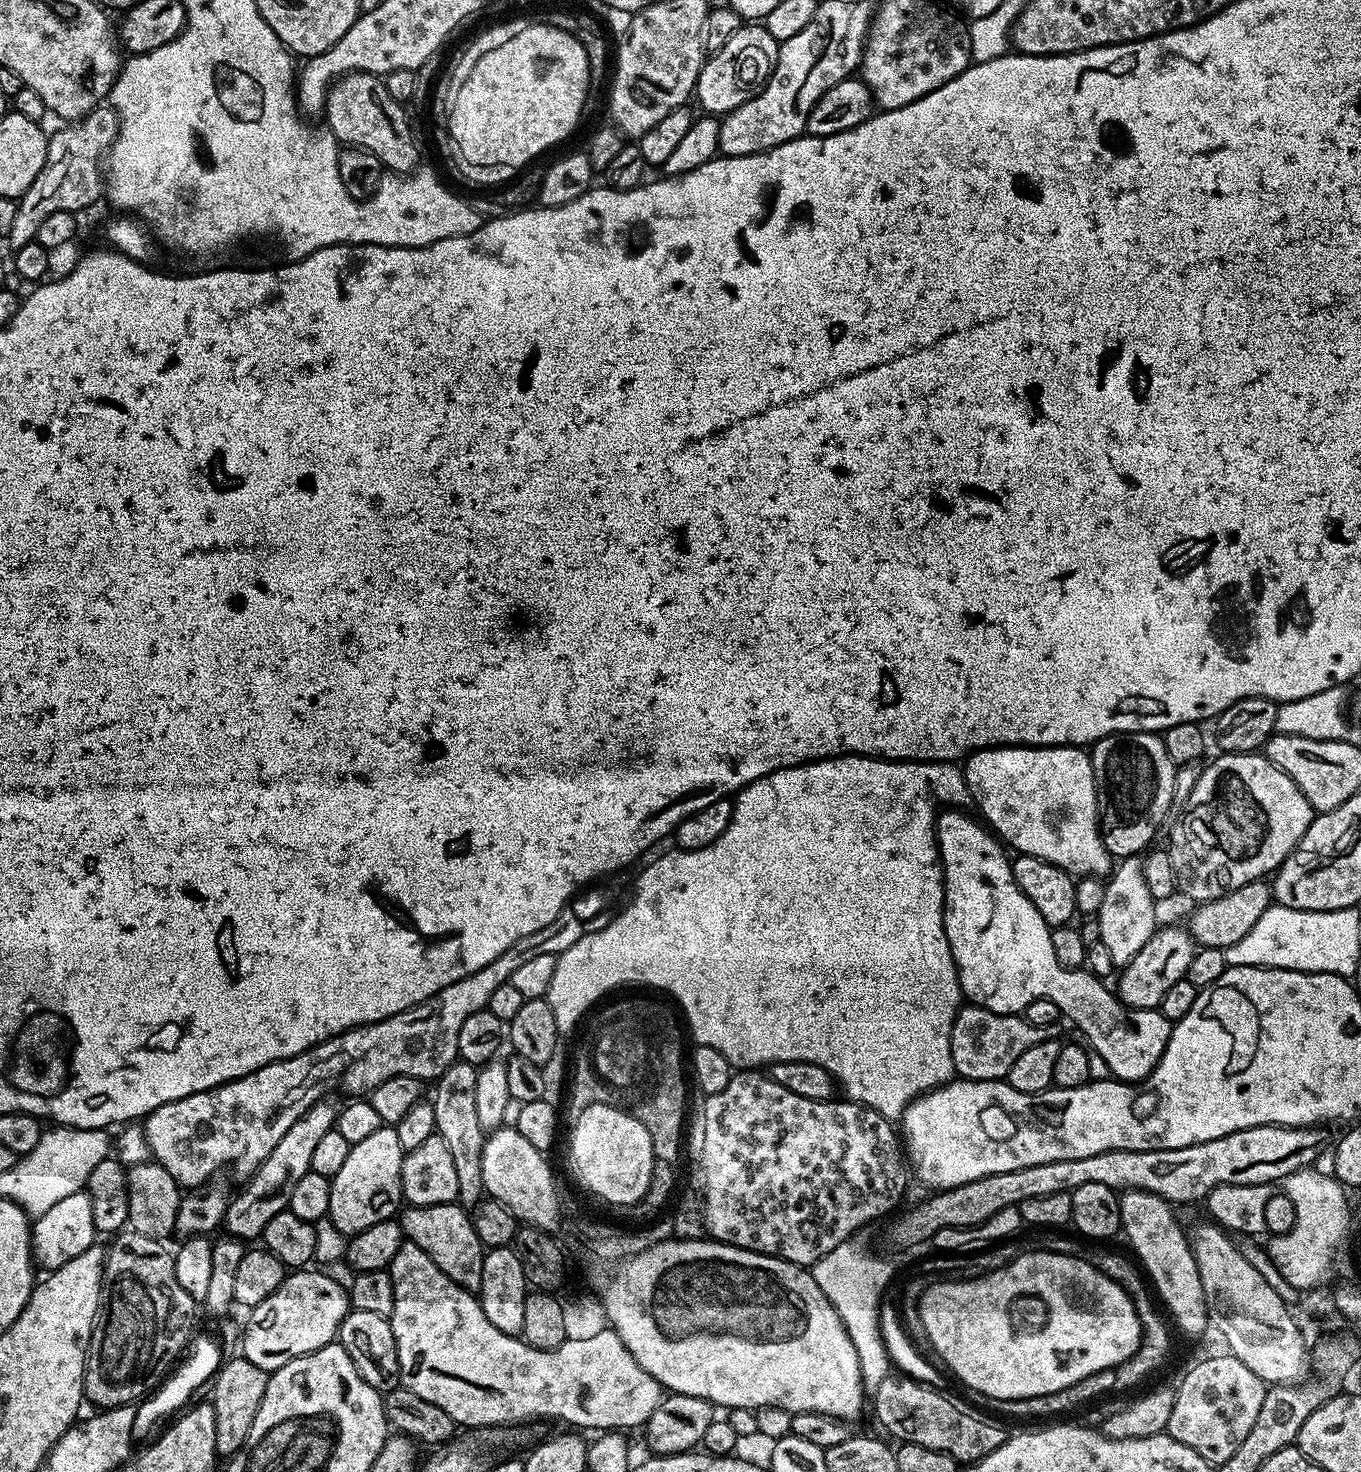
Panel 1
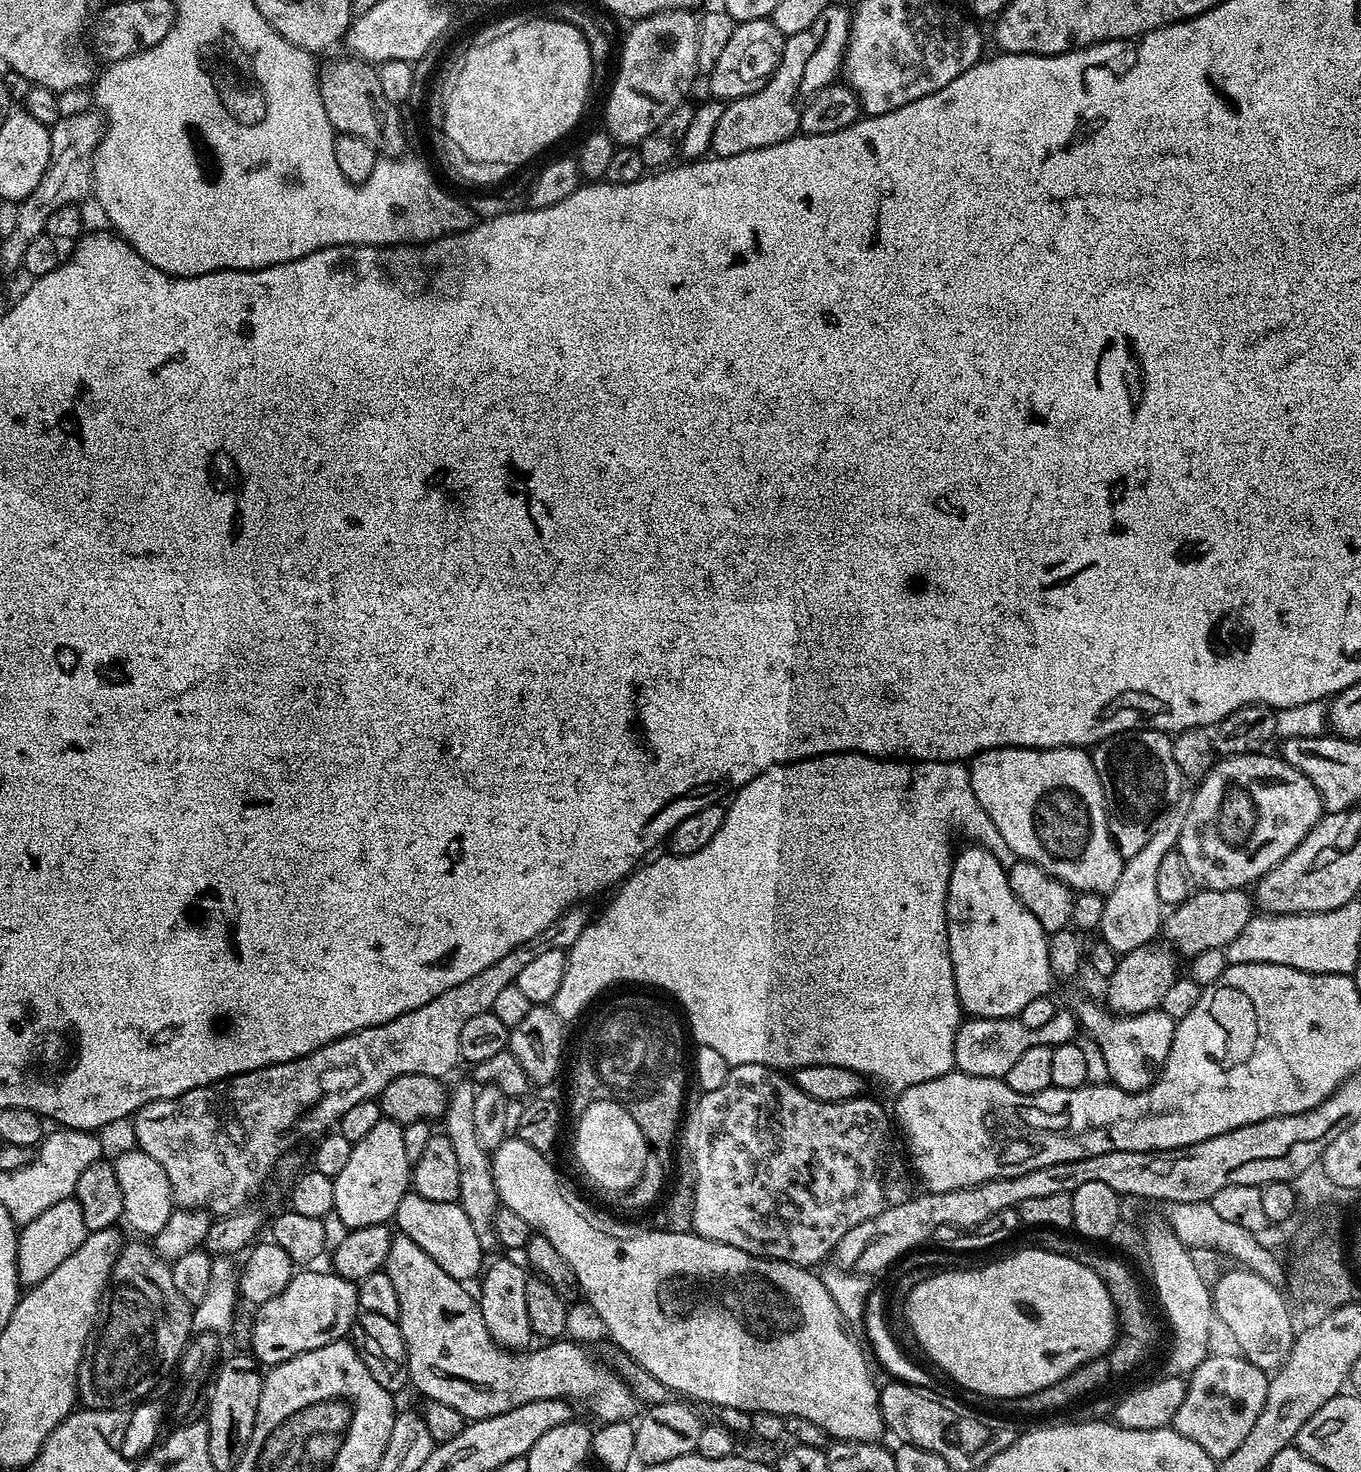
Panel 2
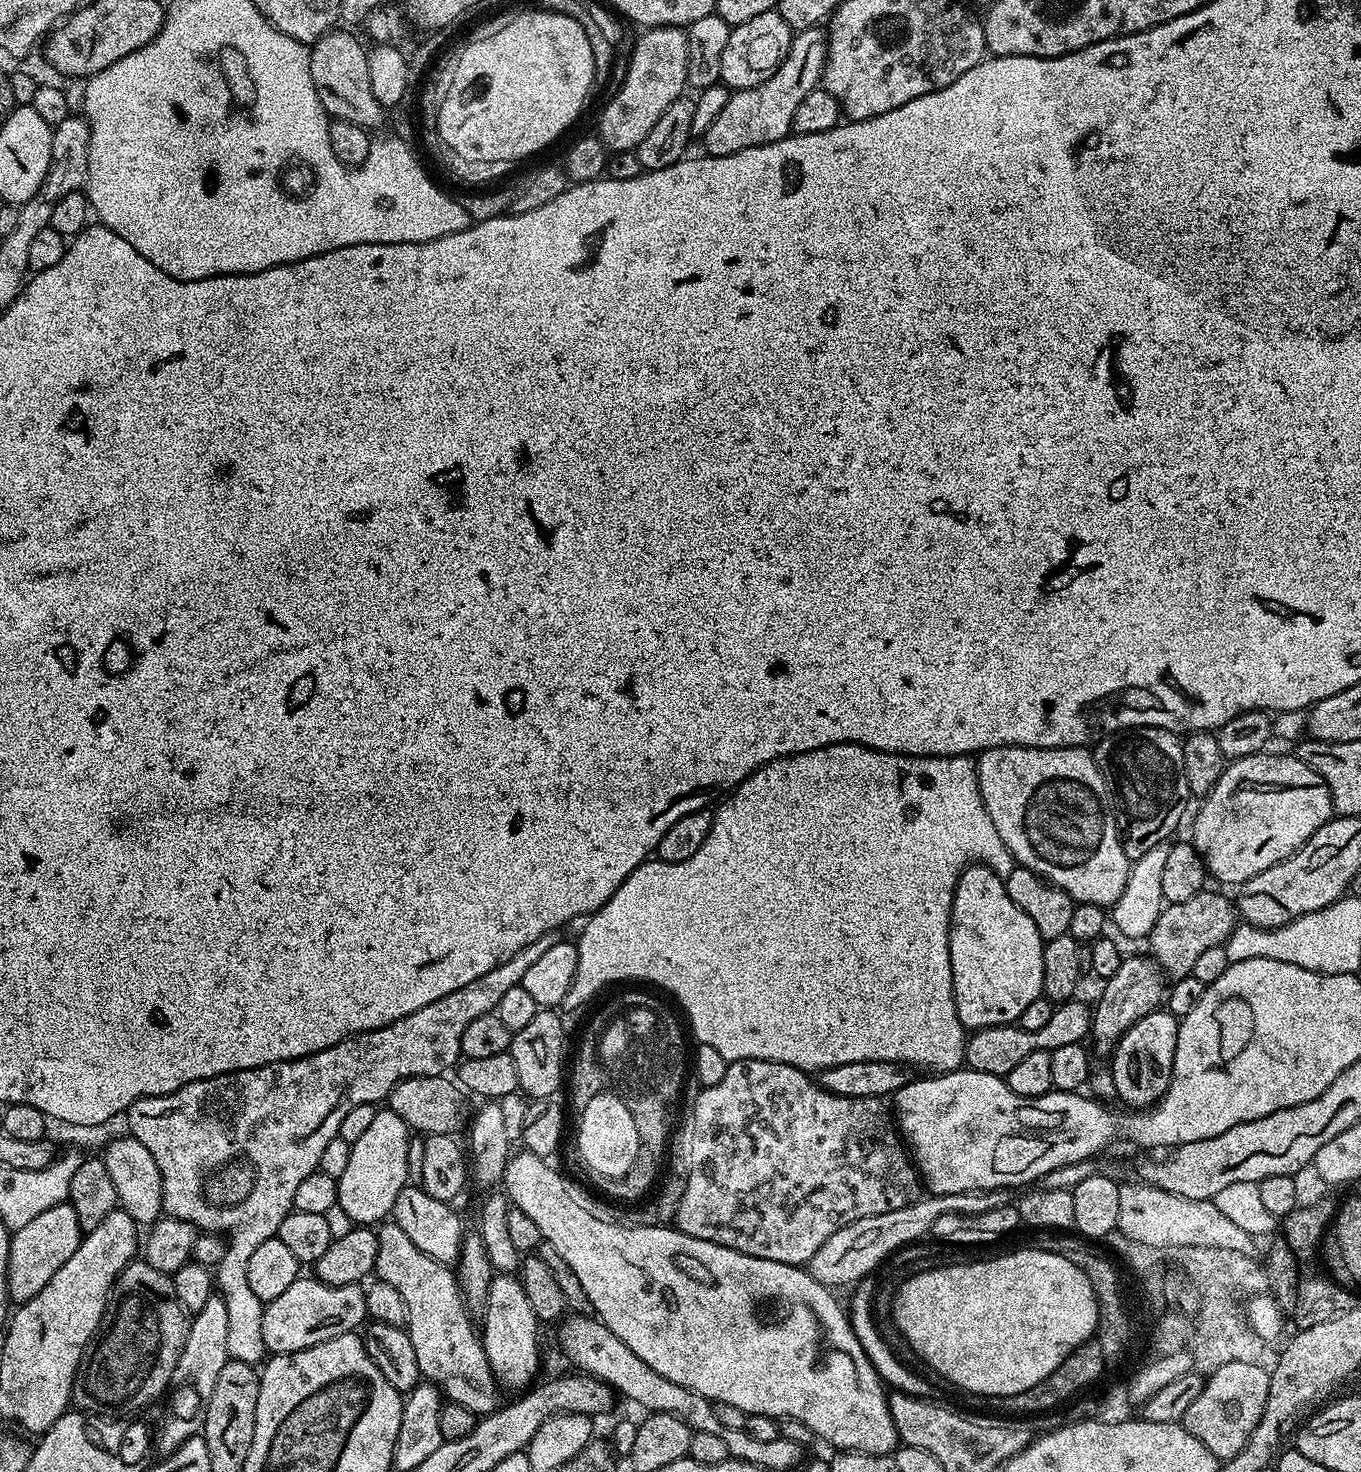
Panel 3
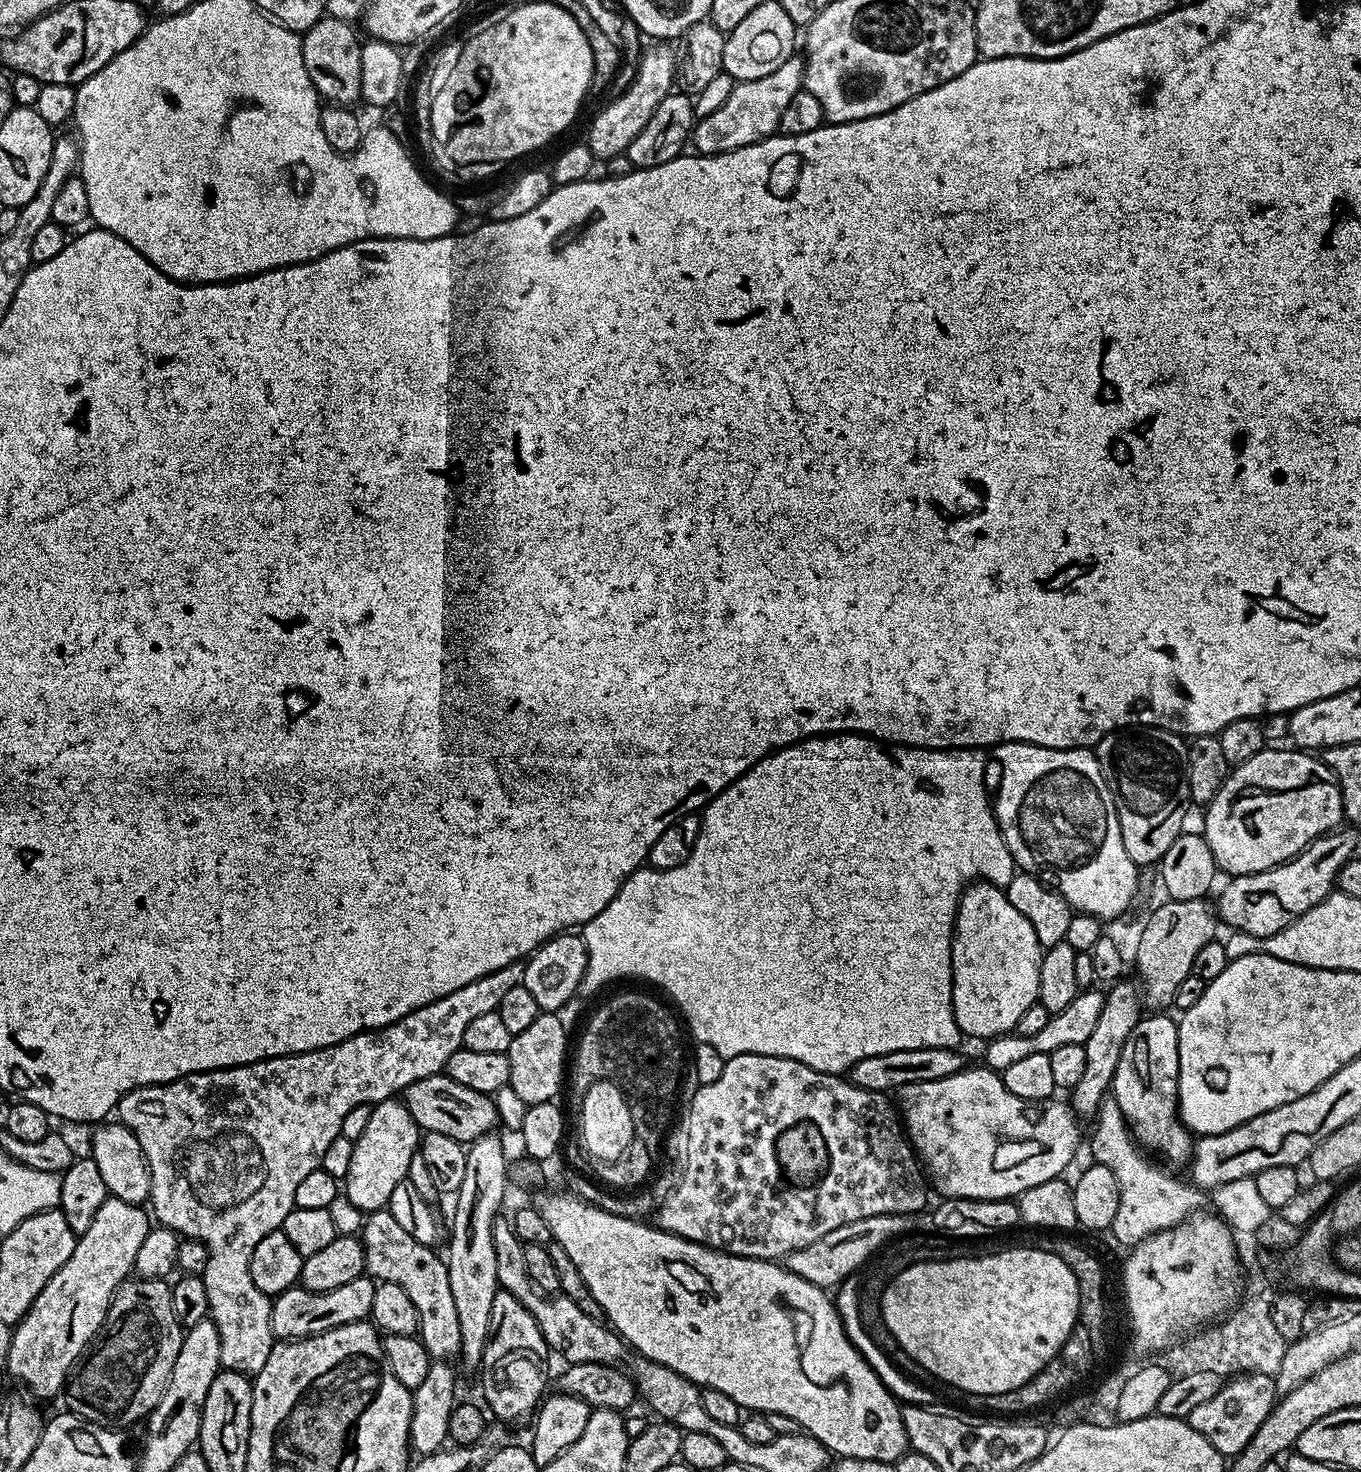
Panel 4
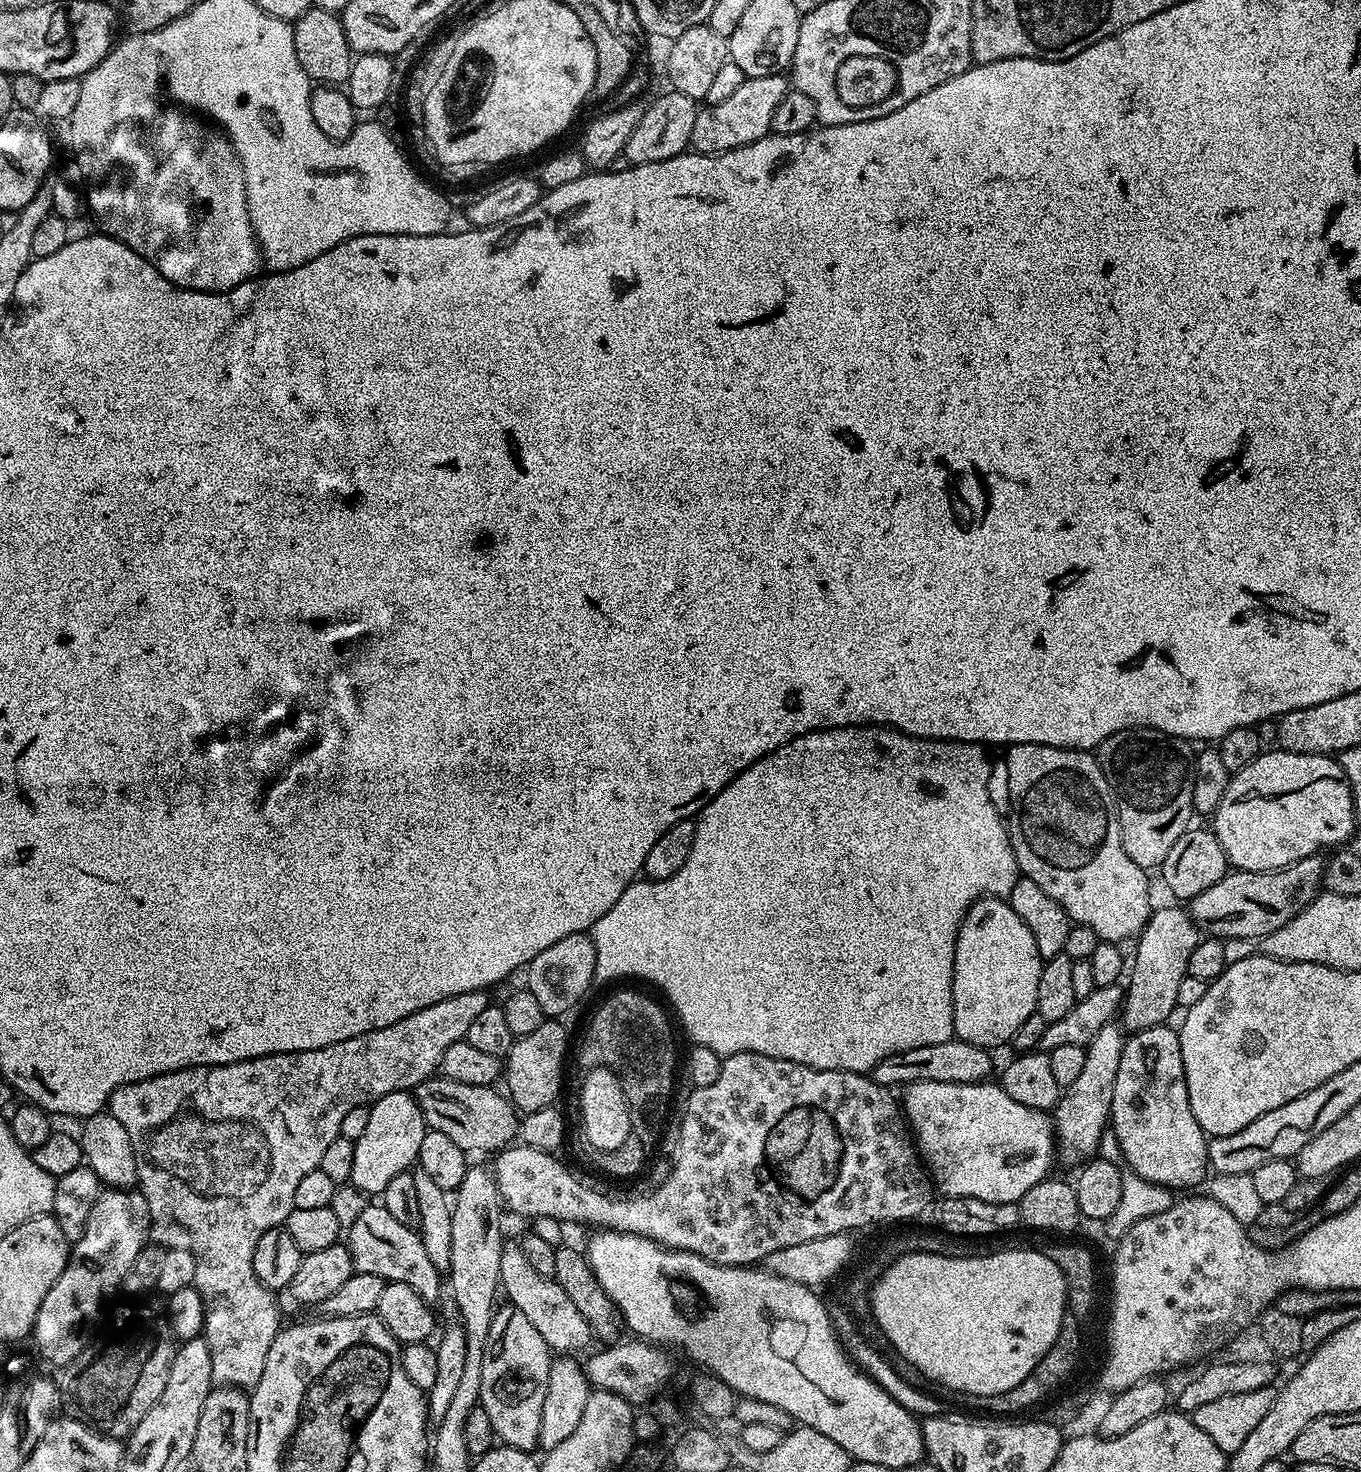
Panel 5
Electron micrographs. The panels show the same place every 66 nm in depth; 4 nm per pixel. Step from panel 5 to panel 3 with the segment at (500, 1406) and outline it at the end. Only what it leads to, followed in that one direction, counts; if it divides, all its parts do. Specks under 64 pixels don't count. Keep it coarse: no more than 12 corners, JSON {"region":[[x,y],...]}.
{"region":[[493,1275],[482,1315],[497,1385],[537,1379],[538,1321],[515,1275]]}

